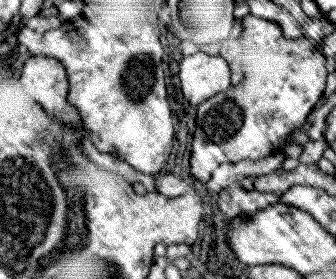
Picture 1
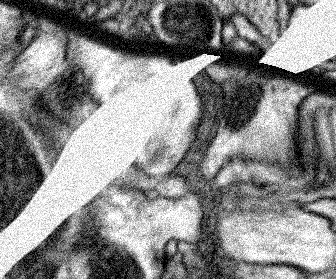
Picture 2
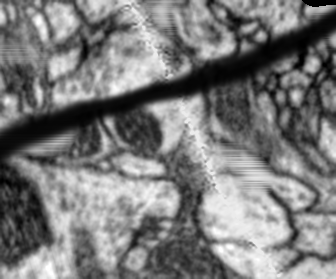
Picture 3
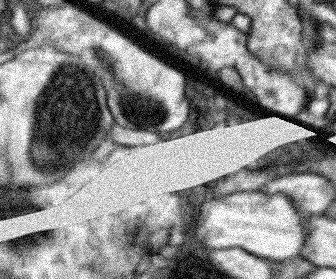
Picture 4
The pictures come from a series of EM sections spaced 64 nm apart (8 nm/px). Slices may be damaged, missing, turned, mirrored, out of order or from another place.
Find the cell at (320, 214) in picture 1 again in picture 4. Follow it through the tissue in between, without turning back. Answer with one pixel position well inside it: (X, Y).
(313, 196)

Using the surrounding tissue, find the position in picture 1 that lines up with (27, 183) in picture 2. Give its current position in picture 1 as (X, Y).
(40, 208)

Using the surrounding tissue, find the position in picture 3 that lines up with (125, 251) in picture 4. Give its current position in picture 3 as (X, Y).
(110, 230)

